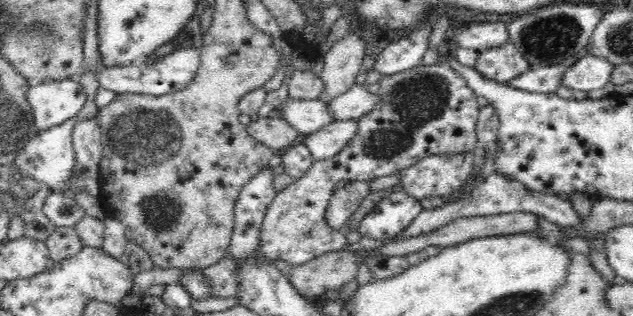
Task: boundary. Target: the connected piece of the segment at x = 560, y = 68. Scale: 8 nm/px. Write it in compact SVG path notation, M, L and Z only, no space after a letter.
M576 56L573 58L567 57L562 63L557 63L556 65L529 69L506 84L516 89L531 91L532 93L554 93L562 85L564 71L576 61Z

